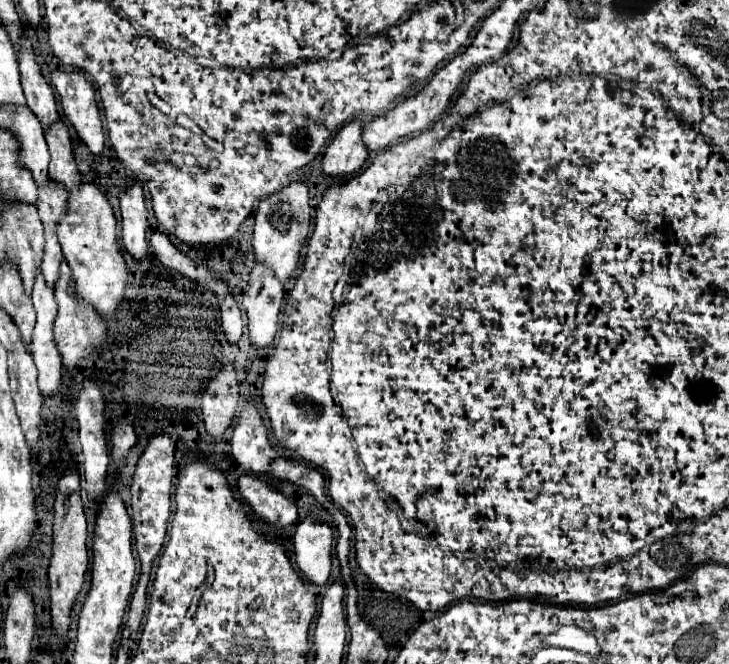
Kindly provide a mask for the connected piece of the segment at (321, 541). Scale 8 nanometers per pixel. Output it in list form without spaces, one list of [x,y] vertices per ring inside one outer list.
[[[308,515],[294,533],[294,555],[300,575],[314,587],[324,587],[332,565],[332,529],[326,521]]]

